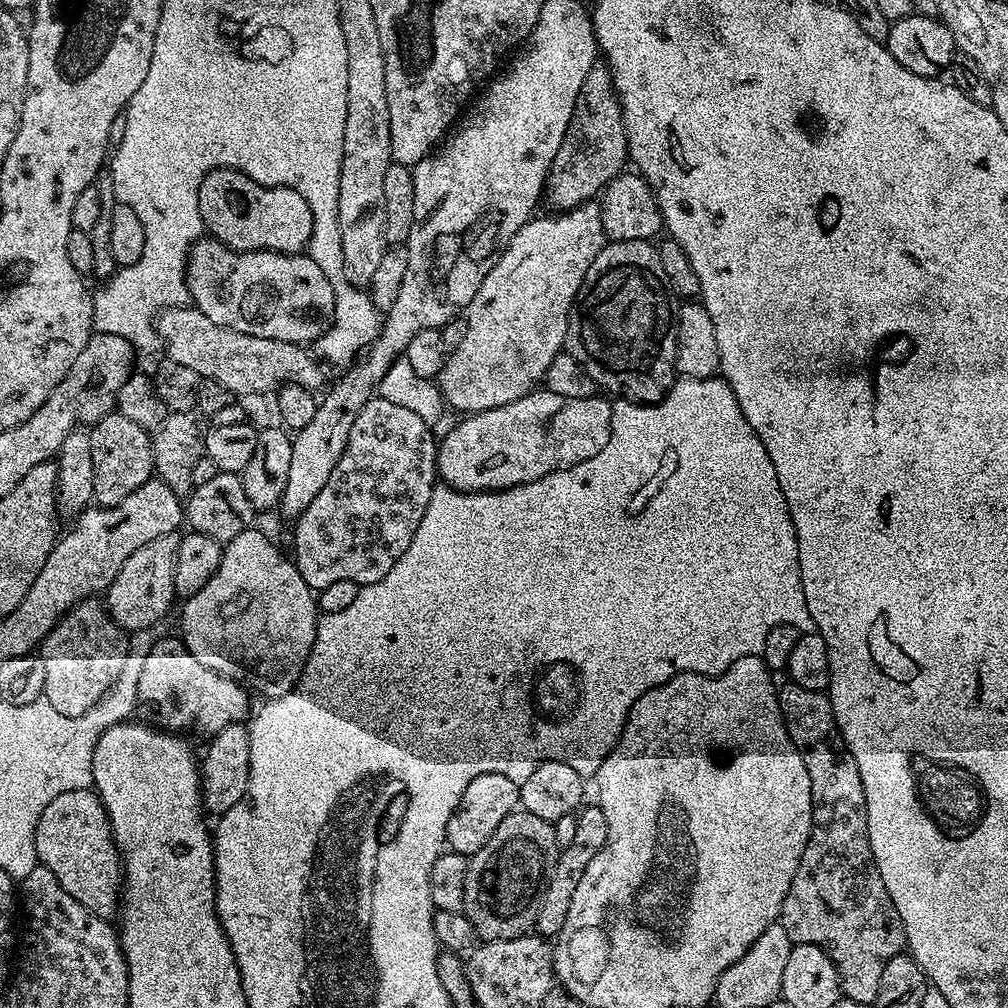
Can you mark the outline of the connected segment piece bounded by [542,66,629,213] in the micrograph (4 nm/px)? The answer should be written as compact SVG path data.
M594 66L590 74L582 78L582 90L578 90L578 98L574 102L572 121L568 123L568 129L562 138L562 146L558 146L558 154L554 154L554 162L544 183L543 203L545 205L548 203L553 213L558 213L568 212L572 208L595 201L603 193L607 184L625 171L628 163L628 139L624 129L620 100L614 91L612 71L606 66Z

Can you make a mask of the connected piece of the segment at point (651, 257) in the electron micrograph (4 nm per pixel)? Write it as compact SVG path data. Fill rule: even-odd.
M613 240L605 243L594 262L590 262L590 270L586 270L576 303L568 313L564 347L567 355L573 356L584 367L593 385L597 389L605 388L600 390L609 397L631 400L633 404L657 404L672 389L678 379L674 297L655 243L647 240Z

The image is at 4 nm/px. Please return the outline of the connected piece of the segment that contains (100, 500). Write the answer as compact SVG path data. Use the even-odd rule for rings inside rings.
M113 410L98 423L91 425L90 435L90 454L94 462L92 495L99 507L109 508L122 502L122 498L134 494L138 486L153 479L152 437L142 426L137 426L135 422L130 422L130 418Z

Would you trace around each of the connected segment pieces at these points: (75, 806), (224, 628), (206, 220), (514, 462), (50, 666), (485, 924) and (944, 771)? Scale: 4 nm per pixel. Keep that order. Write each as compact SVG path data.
M92 788L66 790L66 794L58 794L58 798L54 798L54 802L50 802L50 806L46 806L38 818L34 846L37 861L48 868L54 878L58 878L62 890L66 890L70 898L82 902L82 906L96 916L112 918L117 915L122 904L122 857L112 839L112 827L104 804Z
M256 526L250 527L242 534L238 534L238 538L227 541L223 545L222 562L218 562L218 570L214 570L214 578L210 578L210 582L206 582L206 586L202 586L202 590L198 590L198 594L187 597L183 601L184 609L180 612L181 633L179 632L179 635L182 637L184 645L190 650L190 654L194 654L194 658L198 658L198 662L202 662L202 666L206 666L231 680L237 680L239 684L244 685L253 693L261 692L264 698L275 698L286 694L296 685L304 669L304 664L308 661L308 655L316 641L318 600L314 595L313 588L304 581L302 574L296 569L295 563L289 557L287 560L280 553L279 546L266 533L259 532L258 528Z
M216 168L208 174L208 177L202 182L202 186L198 190L198 210L200 211L200 220L205 226L207 235L211 239L220 240L228 248L232 248L236 252L294 252L300 254L307 249L310 241L313 239L314 222L312 221L312 211L310 206L306 206L306 198L302 198L302 194L298 194L289 188L267 188L233 168Z
M533 390L514 402L506 402L506 406L465 415L444 437L439 437L436 467L440 470L464 468L462 488L465 492L500 492L503 488L517 488L538 478L546 478L546 474L554 474L558 470L570 470L570 466L578 466L578 462L594 458L594 454L610 442L612 400L599 395L562 398L562 394Z
M81 602L71 608L57 622L52 633L45 638L38 649L44 671L43 699L47 700L50 706L54 706L54 710L58 710L58 714L67 716L86 714L86 710L90 710L90 706L94 706L106 695L110 686L114 686L114 682L118 682L118 674L121 672L123 664L126 663L130 651L130 640L124 629L119 628L112 621L112 617L101 605L99 608L98 605L92 603L96 602Z
M523 810L502 818L486 846L468 857L463 914L473 924L481 941L509 940L527 936L535 929L557 855L553 821Z
M908 752L908 777L912 780L912 796L916 799L916 804L920 808L920 812L924 812L924 817L932 824L932 828L936 828L936 832L940 832L940 836L943 840L968 840L968 836L972 836L972 832L976 832L976 828L980 828L980 824L984 824L984 819L992 813L992 800L990 798L990 793L988 793L988 788L984 788L984 780L980 780L980 776L976 776L976 772L972 772L972 768L967 768L965 764L960 764L956 760L944 760L940 759L940 764L938 764L938 776L932 776L932 758L942 758L941 756L931 756L929 752Z

